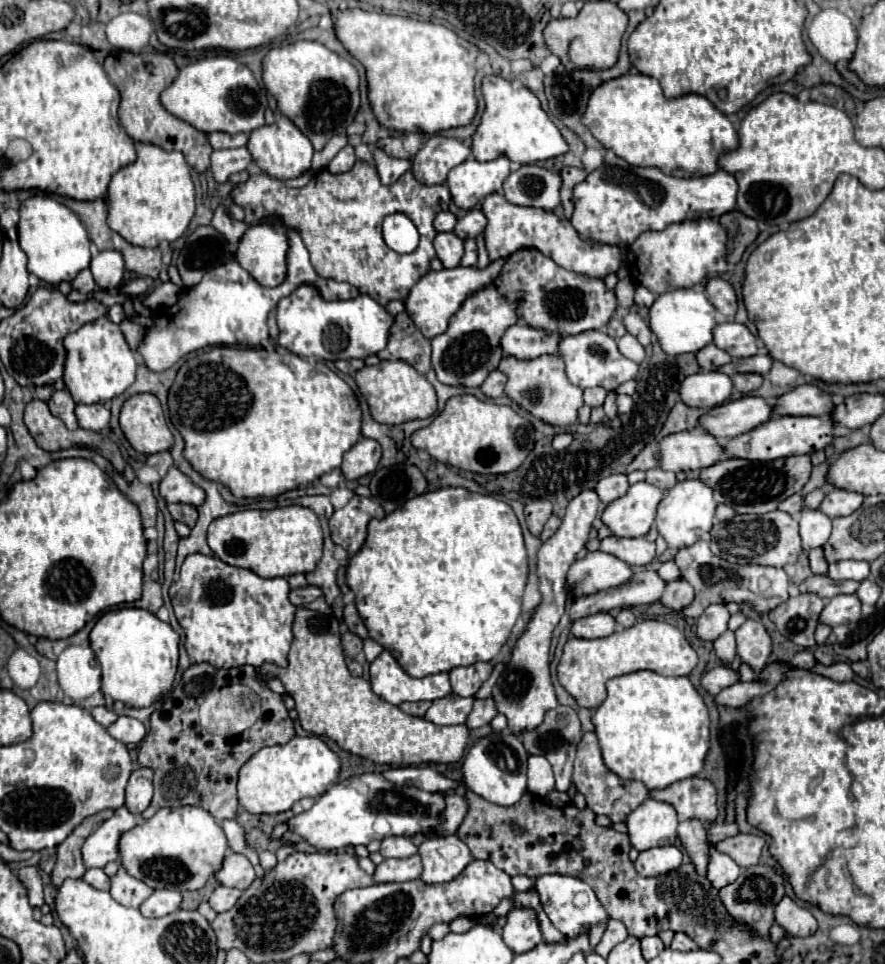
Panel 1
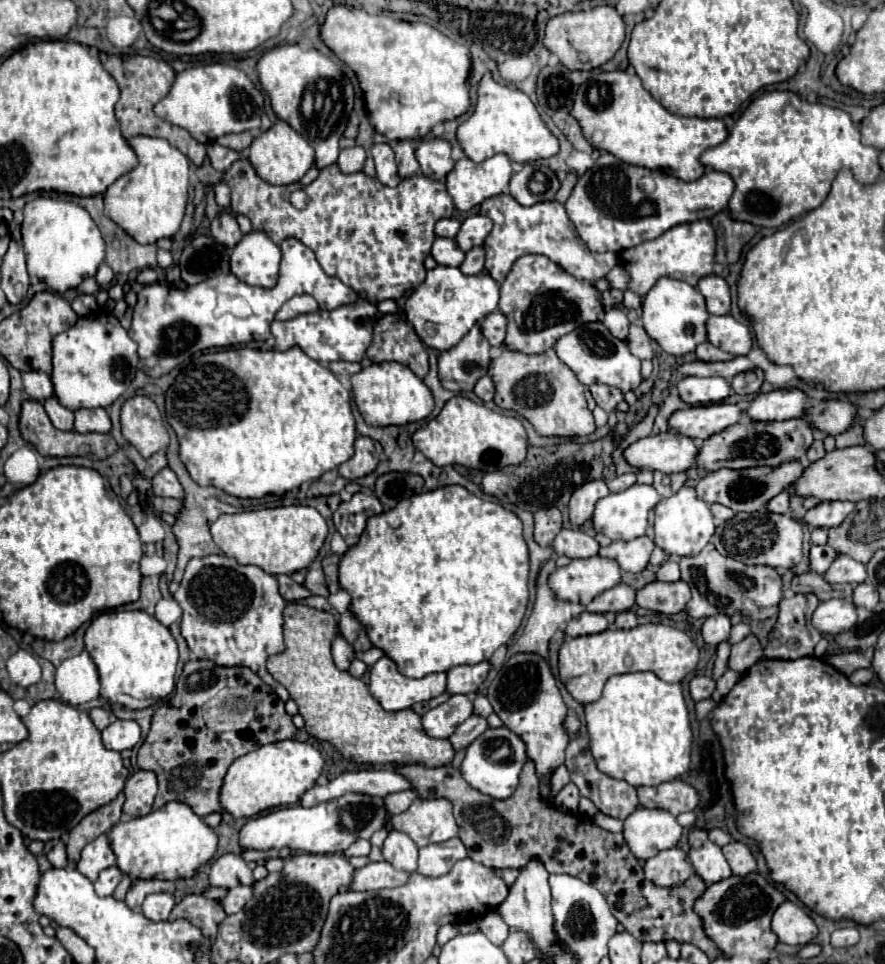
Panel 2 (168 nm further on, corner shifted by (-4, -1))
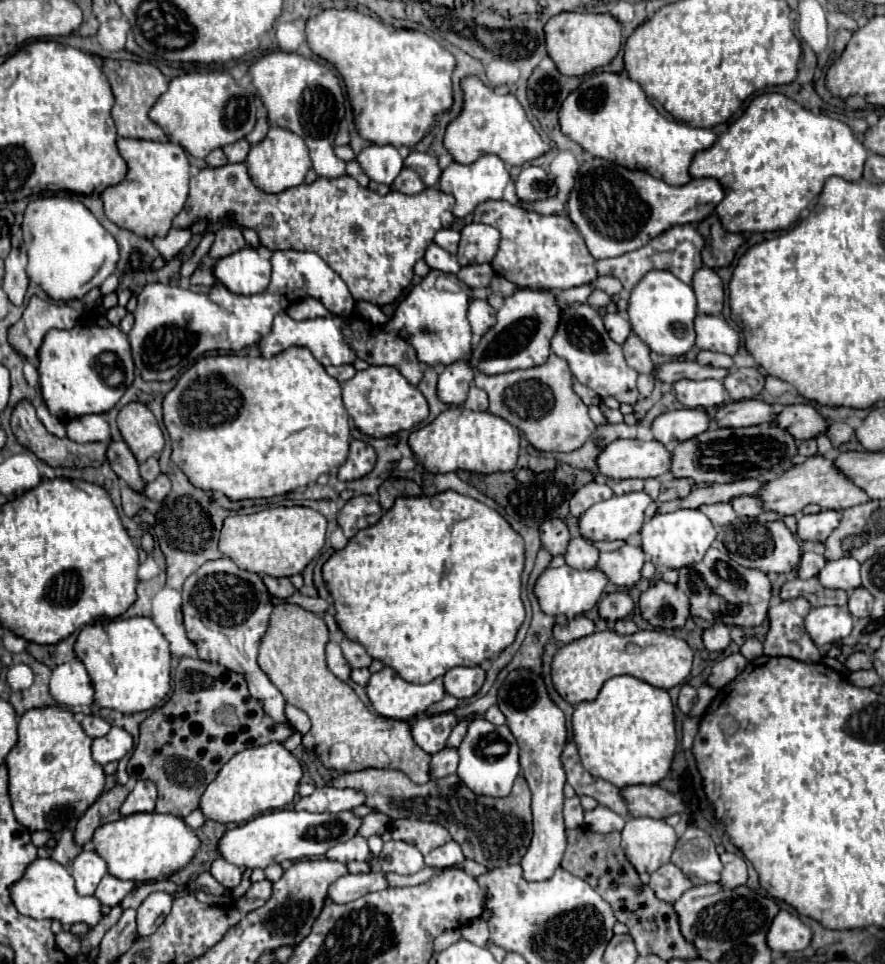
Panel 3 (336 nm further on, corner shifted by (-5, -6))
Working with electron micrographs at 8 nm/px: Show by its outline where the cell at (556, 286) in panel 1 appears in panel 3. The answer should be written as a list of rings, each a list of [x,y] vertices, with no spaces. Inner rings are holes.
[[[522,289],[504,299],[502,309],[496,315],[496,323],[482,335],[478,347],[470,353],[468,363],[474,371],[484,375],[498,375],[516,369],[528,369],[542,365],[550,355],[550,339],[560,321],[560,307],[550,291]]]

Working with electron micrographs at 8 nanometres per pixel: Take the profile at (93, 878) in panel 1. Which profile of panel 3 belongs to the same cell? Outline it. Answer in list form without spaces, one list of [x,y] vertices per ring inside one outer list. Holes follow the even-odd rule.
[[[104,875],[102,881],[98,883],[96,887],[96,893],[94,897],[102,903],[102,905],[118,905],[132,889],[134,889],[134,881],[122,881],[118,877],[112,877],[112,875]]]

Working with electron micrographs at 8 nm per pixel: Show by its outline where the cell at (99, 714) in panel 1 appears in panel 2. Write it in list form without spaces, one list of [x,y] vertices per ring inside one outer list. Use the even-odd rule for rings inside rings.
[[[93,708],[89,710],[89,718],[93,720],[93,724],[99,728],[99,730],[105,730],[109,724],[113,724],[117,718],[111,710],[105,710],[105,708]]]

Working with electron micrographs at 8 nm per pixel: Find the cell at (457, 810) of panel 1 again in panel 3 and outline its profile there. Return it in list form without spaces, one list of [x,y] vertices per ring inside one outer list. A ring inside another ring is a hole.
[[[402,819],[402,821],[394,821],[392,823],[392,839],[414,843],[420,849],[420,853],[426,855],[432,849],[448,843],[450,835],[438,823]]]

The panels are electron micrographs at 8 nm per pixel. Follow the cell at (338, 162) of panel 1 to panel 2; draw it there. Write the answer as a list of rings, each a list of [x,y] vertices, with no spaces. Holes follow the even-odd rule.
[[[353,146],[353,148],[345,148],[339,152],[339,160],[337,160],[337,166],[341,168],[341,172],[345,174],[353,174],[353,172],[359,172],[363,168],[363,162],[365,162],[365,150],[361,146]]]

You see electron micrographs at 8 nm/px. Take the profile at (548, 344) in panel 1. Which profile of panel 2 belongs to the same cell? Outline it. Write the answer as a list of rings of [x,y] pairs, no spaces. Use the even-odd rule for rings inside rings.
[[[501,312],[489,314],[483,318],[483,332],[485,338],[489,340],[491,346],[495,348],[503,348],[505,346],[505,332],[507,332],[507,318]]]

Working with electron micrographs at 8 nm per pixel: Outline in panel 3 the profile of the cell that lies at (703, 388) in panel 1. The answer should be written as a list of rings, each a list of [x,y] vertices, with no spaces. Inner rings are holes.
[[[682,379],[674,383],[674,393],[676,399],[688,409],[696,409],[696,407],[712,409],[726,401],[726,389],[722,381],[716,379],[704,379],[704,381]]]

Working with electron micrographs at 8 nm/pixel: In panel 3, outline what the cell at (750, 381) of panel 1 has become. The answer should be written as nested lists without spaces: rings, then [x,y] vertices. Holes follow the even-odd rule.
[[[760,367],[730,369],[724,379],[724,387],[734,401],[754,399],[764,387],[764,371]]]

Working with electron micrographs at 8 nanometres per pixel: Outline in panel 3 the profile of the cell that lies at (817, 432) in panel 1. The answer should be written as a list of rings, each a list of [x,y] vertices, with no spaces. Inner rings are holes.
[[[752,425],[740,429],[708,429],[688,441],[680,441],[672,449],[670,473],[674,477],[694,479],[698,485],[712,483],[732,483],[740,479],[770,479],[782,475],[792,467],[792,457],[796,455],[796,441],[776,425]]]

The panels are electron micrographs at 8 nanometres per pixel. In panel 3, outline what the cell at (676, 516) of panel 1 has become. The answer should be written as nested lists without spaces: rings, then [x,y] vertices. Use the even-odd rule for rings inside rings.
[[[678,509],[666,515],[654,515],[650,521],[644,523],[640,535],[642,549],[656,569],[680,569],[702,561],[704,553],[716,539],[716,529],[700,509]]]

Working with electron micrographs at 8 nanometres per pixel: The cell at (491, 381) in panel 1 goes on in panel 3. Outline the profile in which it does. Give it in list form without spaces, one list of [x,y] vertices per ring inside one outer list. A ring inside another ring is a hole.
[[[470,387],[464,407],[472,409],[472,411],[488,411],[488,395],[478,387]]]

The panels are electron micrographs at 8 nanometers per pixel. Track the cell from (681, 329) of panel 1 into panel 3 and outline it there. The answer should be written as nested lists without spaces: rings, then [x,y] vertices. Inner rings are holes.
[[[648,271],[630,291],[628,317],[632,331],[658,355],[680,357],[694,347],[694,317],[696,317],[696,297],[690,285],[674,277],[670,271]]]

